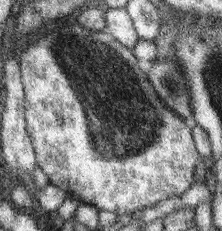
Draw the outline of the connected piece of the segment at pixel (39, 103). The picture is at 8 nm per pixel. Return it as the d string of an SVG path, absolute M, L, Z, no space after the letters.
M78 22L63 26L45 37L31 42L20 55L20 65L21 81L23 81L25 93L26 124L36 152L36 165L45 172L49 182L60 188L69 198L95 206L99 210L114 212L117 215L131 215L139 209L153 207L172 196L182 195L197 180L194 173L195 165L203 158L194 143L192 125L162 103L149 81L150 78L147 78L147 74L139 68L139 58L133 54L133 50L127 48L110 34L104 31L87 30Z

